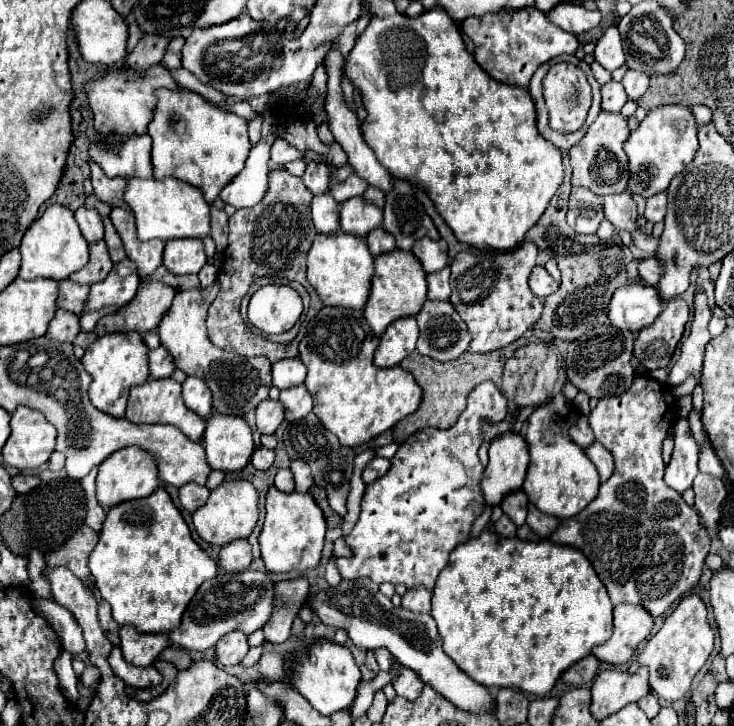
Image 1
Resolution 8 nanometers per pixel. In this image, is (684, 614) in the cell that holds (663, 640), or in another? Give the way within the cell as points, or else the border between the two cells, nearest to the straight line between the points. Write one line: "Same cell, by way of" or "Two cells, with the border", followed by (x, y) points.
Same cell, by way of (670, 627)

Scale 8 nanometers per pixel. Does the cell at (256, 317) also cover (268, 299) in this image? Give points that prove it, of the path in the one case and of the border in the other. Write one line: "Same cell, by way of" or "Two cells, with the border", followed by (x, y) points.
Same cell, by way of (265, 308)

